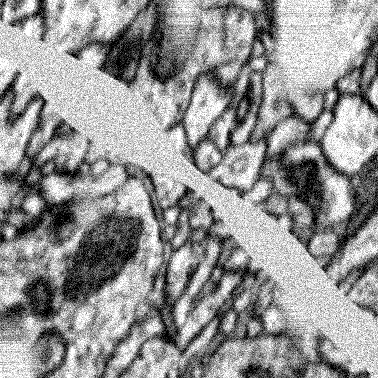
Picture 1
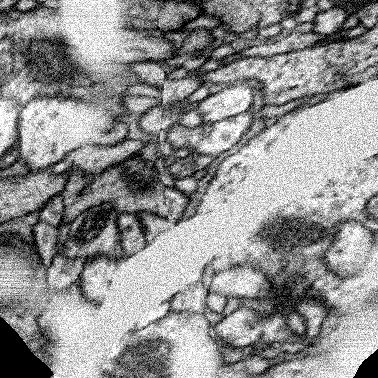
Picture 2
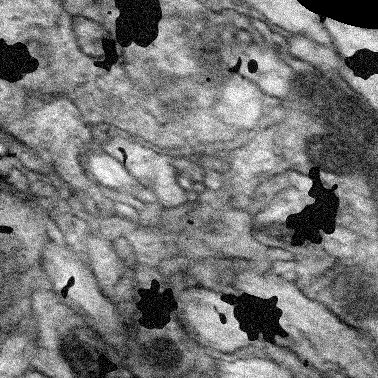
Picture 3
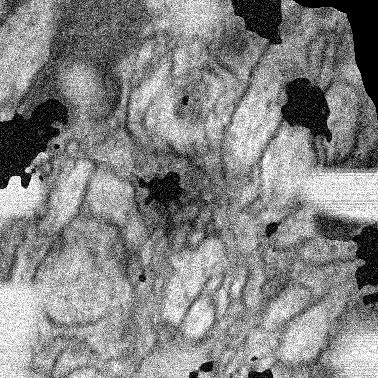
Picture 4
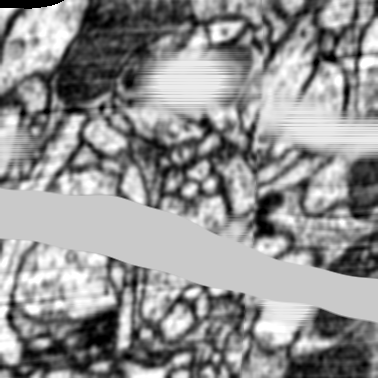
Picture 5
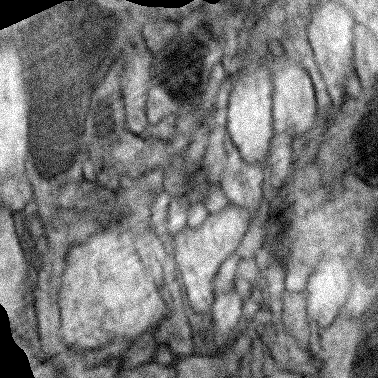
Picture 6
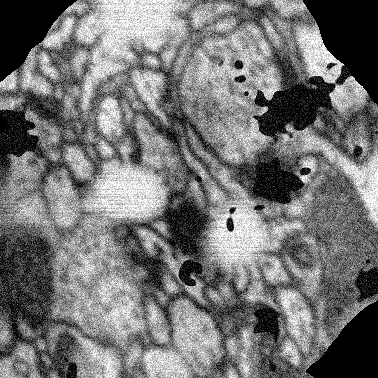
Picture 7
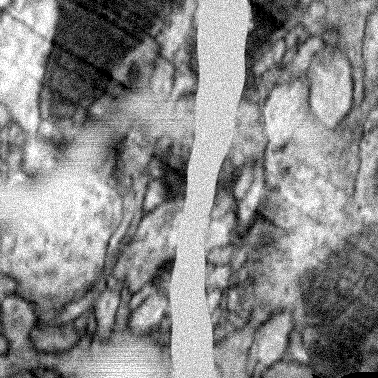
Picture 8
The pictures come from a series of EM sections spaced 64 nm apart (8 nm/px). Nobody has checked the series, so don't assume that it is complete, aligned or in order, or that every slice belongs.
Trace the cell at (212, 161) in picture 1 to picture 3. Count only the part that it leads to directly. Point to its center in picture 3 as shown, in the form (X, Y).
(263, 198)

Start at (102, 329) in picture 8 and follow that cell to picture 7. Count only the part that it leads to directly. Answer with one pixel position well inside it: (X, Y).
(150, 86)

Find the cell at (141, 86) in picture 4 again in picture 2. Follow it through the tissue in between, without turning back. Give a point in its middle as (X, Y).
(98, 279)

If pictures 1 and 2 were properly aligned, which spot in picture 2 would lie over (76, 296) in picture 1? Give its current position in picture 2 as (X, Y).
(330, 226)

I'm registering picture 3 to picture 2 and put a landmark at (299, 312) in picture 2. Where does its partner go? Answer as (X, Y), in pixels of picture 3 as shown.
(233, 44)

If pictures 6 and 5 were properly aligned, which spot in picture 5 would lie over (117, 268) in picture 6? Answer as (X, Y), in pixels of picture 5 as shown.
(87, 257)

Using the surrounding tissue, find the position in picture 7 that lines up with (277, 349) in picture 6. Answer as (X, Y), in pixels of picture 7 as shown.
(51, 110)

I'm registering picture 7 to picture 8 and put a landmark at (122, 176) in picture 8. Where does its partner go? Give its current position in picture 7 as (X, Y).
(230, 183)

